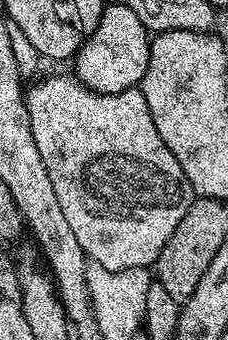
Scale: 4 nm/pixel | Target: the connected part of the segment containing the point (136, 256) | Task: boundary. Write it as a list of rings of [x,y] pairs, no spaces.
[[[74,75],[47,76],[35,85],[28,87],[25,92],[29,126],[33,130],[33,142],[37,144],[37,154],[41,154],[41,162],[45,162],[45,170],[49,173],[49,182],[53,182],[53,194],[57,194],[57,203],[69,222],[77,242],[81,242],[81,250],[88,261],[105,266],[105,270],[133,270],[134,268],[150,269],[156,258],[161,254],[165,242],[177,230],[177,222],[185,218],[185,210],[189,210],[193,193],[189,186],[189,178],[185,178],[185,170],[181,170],[181,162],[173,158],[173,150],[161,142],[161,134],[157,134],[157,126],[153,126],[153,116],[149,114],[149,104],[145,102],[145,94],[138,87],[130,88],[117,94],[100,94],[89,90]]]

